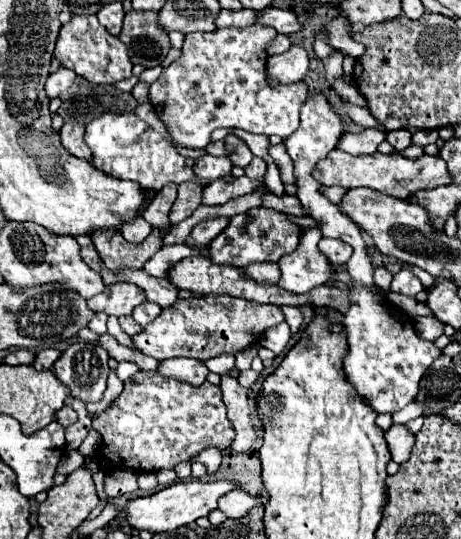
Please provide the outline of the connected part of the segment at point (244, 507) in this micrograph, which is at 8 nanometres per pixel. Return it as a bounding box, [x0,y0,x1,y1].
[219,489,257,517]

